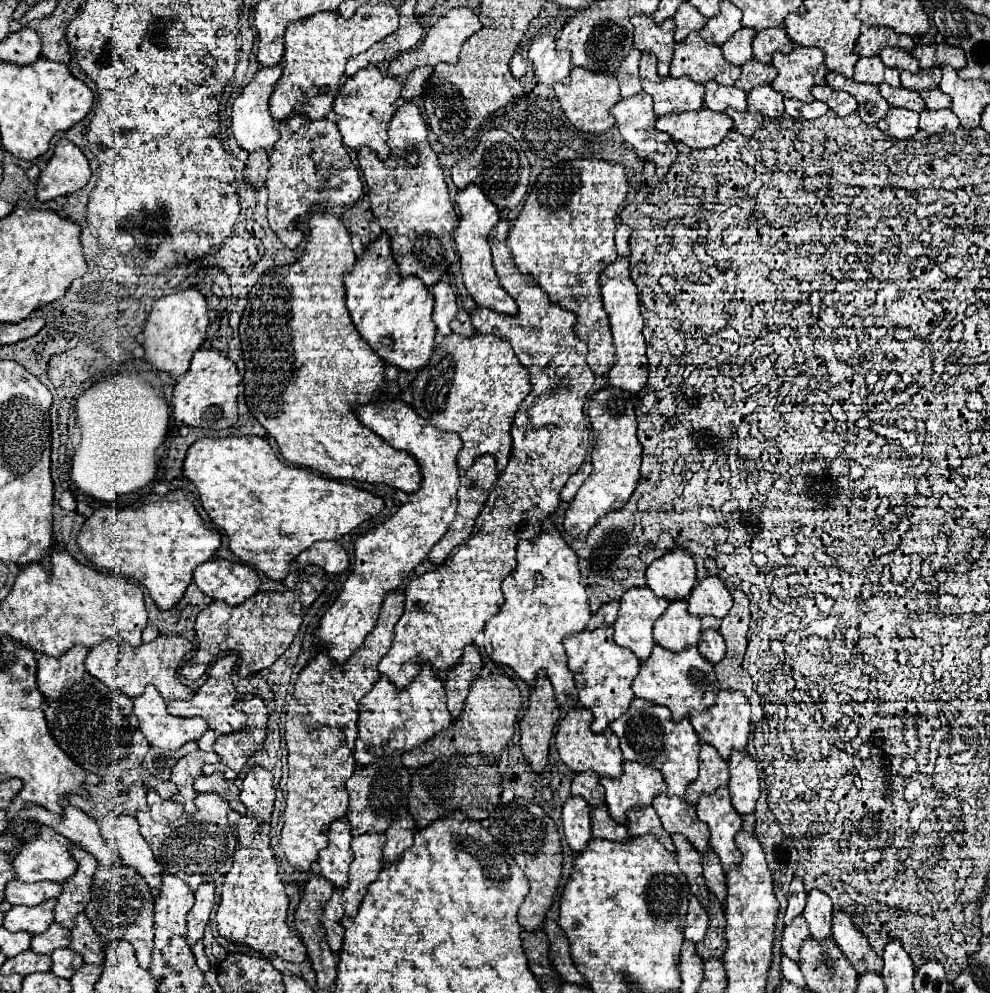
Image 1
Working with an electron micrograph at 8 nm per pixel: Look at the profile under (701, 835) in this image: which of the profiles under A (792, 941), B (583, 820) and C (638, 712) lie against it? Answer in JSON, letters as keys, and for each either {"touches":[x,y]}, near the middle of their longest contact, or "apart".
{"A":"apart","B":"apart","C":{"touches":[673,796]}}

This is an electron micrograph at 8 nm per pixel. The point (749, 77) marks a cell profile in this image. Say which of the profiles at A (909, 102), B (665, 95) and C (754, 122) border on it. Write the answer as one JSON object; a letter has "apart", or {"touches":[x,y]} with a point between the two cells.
{"A":"apart","B":"apart","C":"apart"}

